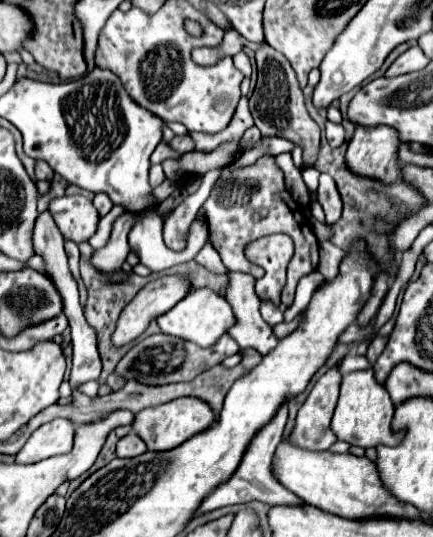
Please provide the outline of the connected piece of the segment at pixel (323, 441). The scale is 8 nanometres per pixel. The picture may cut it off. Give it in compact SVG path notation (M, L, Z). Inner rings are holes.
M341 360L317 380L307 400L303 402L297 414L295 430L289 436L289 442L293 446L307 450L329 450L329 446L337 442L337 438L329 428L329 422L339 396L339 384L341 384L339 364Z

